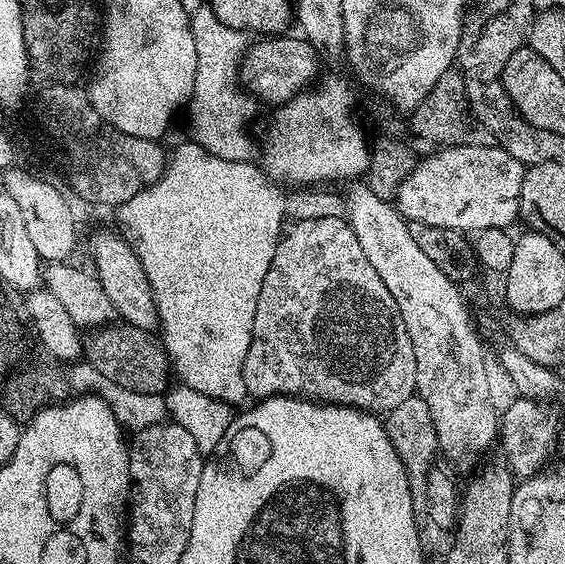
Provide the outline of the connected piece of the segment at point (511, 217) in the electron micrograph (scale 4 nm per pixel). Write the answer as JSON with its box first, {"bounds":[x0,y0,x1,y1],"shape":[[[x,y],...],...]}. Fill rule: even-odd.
{"bounds":[396,143,527,231],"shape":[[[497,143],[485,145],[451,145],[437,150],[427,161],[419,160],[398,188],[396,208],[407,222],[421,227],[448,227],[463,231],[481,231],[486,228],[510,227],[519,220],[518,196],[521,195],[527,166]]]}

